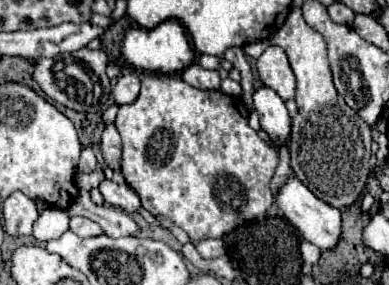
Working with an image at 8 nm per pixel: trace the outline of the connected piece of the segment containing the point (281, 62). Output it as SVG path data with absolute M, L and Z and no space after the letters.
M270 46L268 50L264 50L264 54L256 60L256 68L264 86L272 88L282 100L294 98L296 78L282 48Z

